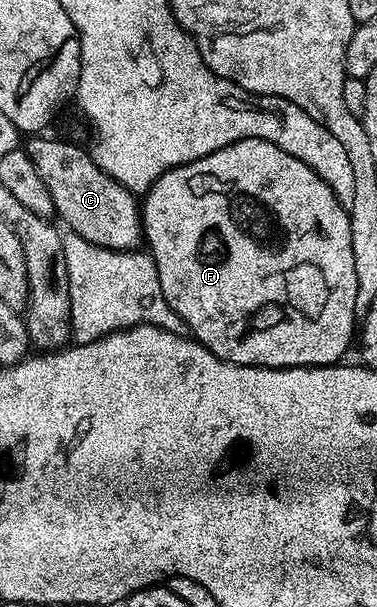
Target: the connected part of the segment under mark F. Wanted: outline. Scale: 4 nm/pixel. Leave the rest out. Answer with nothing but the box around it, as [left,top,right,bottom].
[140,138,356,368]

